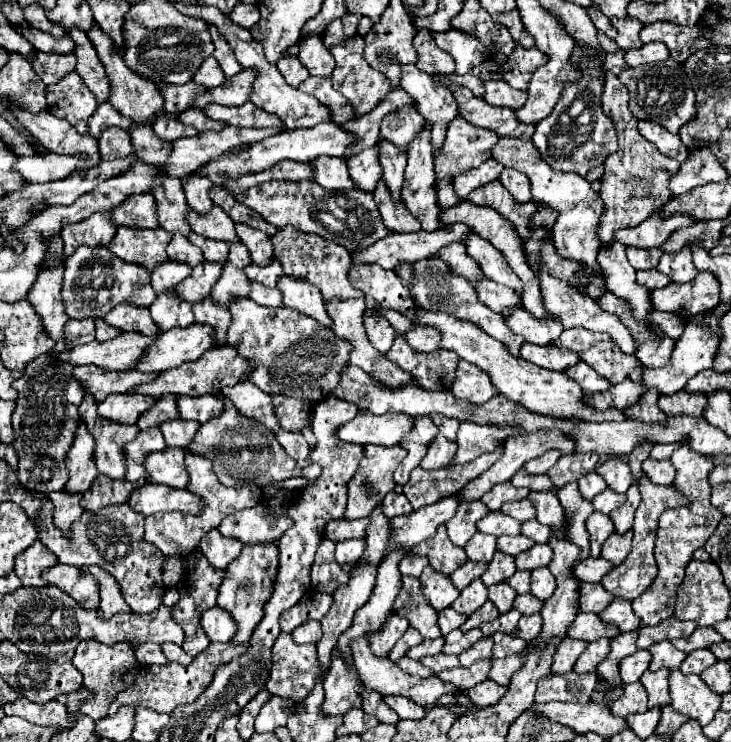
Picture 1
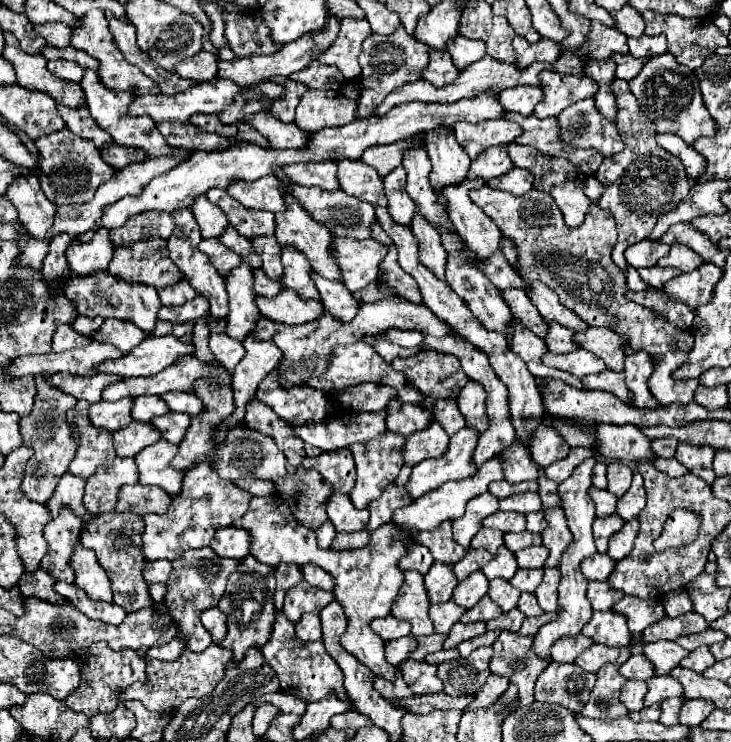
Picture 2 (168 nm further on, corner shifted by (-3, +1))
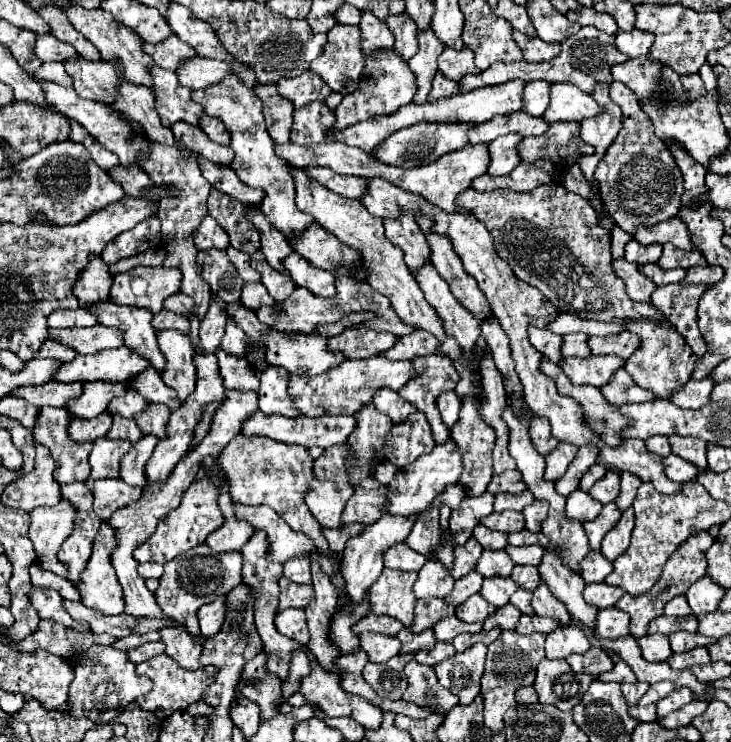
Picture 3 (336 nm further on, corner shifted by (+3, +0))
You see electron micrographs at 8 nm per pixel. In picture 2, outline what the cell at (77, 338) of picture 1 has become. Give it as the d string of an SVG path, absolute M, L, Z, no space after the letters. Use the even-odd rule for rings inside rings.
M60 326L54 332L54 338L52 338L52 352L64 352L64 350L72 350L72 348L82 348L86 344L90 344L88 336L74 332L70 326Z

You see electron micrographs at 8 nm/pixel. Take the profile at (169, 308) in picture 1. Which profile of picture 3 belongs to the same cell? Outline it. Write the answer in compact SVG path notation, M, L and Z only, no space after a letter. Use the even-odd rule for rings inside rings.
M168 329L164 333L156 333L160 353L164 353L166 367L162 371L162 379L168 387L178 393L180 401L192 393L196 385L196 367L192 363L192 343L184 333L176 333L176 329Z

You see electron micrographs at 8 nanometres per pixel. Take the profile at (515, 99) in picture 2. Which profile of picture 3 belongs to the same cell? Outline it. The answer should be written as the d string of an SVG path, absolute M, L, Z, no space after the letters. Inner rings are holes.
M530 81L524 87L524 109L526 113L532 113L532 117L542 117L548 107L548 93L550 83L548 81Z

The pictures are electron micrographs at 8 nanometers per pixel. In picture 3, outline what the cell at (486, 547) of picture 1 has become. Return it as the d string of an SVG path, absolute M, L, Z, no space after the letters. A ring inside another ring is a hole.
M478 525L478 527L474 529L474 537L476 537L476 541L478 541L484 549L504 549L504 547L508 545L508 541L506 541L508 535L500 533L500 531L492 531L492 529L484 527L484 525Z

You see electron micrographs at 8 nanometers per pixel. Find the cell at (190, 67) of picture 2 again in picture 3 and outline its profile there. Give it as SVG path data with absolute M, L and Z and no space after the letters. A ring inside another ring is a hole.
M176 35L168 37L164 43L158 43L158 45L144 43L144 51L154 59L158 67L164 67L170 71L176 71L184 61L196 59L196 51L188 43L180 41Z

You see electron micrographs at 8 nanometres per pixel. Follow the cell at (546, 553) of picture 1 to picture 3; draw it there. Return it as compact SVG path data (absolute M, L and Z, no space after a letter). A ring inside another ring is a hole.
M506 545L506 553L514 561L514 565L540 565L544 549L540 545L528 545L528 547L512 547Z

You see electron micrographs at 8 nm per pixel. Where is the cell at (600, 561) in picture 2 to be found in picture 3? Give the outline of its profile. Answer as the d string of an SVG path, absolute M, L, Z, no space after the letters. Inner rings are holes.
M590 551L588 557L580 563L582 579L586 583L600 583L612 571L612 561L608 561L600 551Z

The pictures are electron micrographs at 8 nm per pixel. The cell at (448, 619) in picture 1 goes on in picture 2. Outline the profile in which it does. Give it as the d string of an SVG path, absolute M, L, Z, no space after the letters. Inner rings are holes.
M448 600L444 604L430 604L430 610L428 610L436 634L448 634L450 628L460 620L464 612L466 608L458 606L454 600Z

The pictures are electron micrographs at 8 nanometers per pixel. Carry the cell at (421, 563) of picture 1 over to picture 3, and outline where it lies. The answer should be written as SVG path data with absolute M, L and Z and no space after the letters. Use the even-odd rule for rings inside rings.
M400 543L396 547L390 547L384 553L384 565L388 569L398 569L398 571L420 571L422 565L426 563L426 557L408 549L406 543Z

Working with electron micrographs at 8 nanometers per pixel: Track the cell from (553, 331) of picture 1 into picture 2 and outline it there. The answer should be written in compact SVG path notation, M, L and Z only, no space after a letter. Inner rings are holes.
M550 324L550 332L546 336L546 346L550 352L554 354L566 354L566 352L574 352L578 348L582 348L578 342L574 342L574 330L562 328L560 324Z

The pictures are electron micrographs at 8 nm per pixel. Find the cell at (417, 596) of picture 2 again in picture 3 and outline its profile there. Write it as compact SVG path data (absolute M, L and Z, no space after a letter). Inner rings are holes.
M384 569L378 581L370 587L370 603L372 613L388 615L404 623L404 627L414 625L414 607L416 597L412 585L416 581L416 573L404 573L394 569Z

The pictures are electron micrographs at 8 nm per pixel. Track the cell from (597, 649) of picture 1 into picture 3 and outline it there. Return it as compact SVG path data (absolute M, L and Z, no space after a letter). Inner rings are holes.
M590 647L586 653L572 655L566 661L574 673L588 673L592 677L598 677L600 673L610 671L614 667L614 659L610 657L610 653L600 647Z

